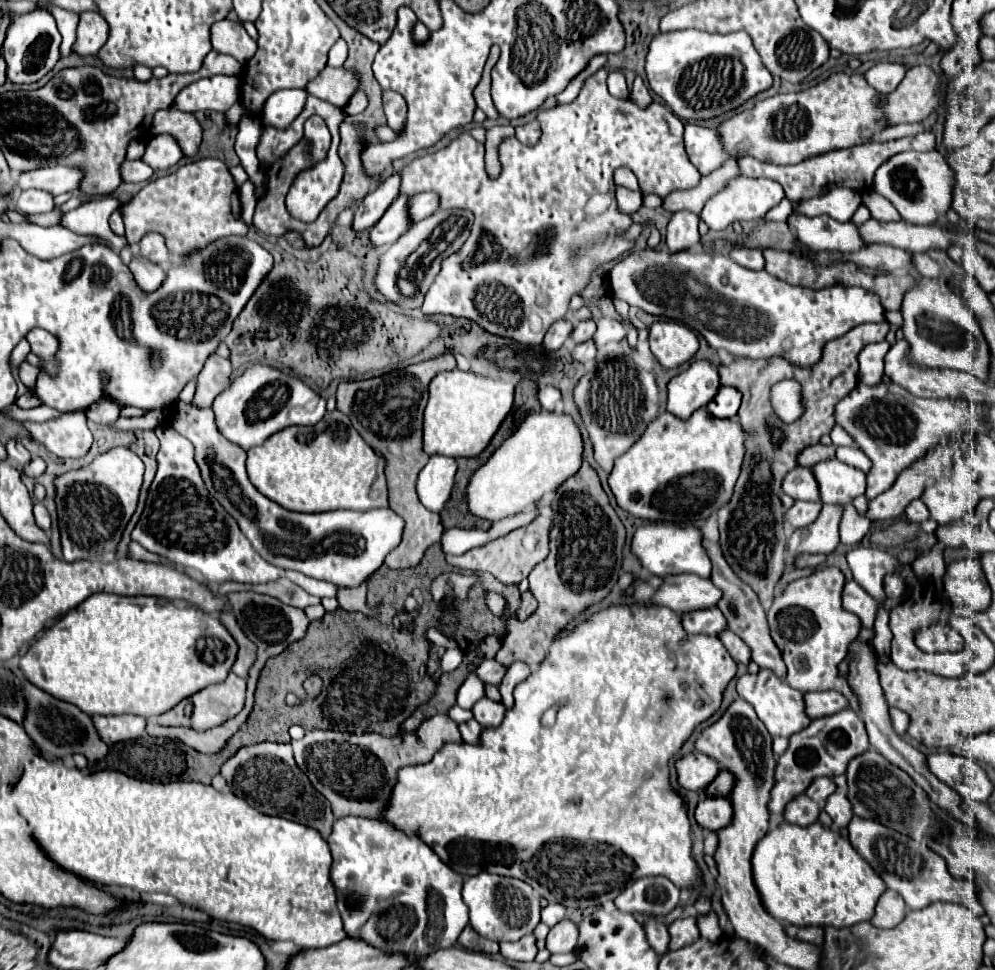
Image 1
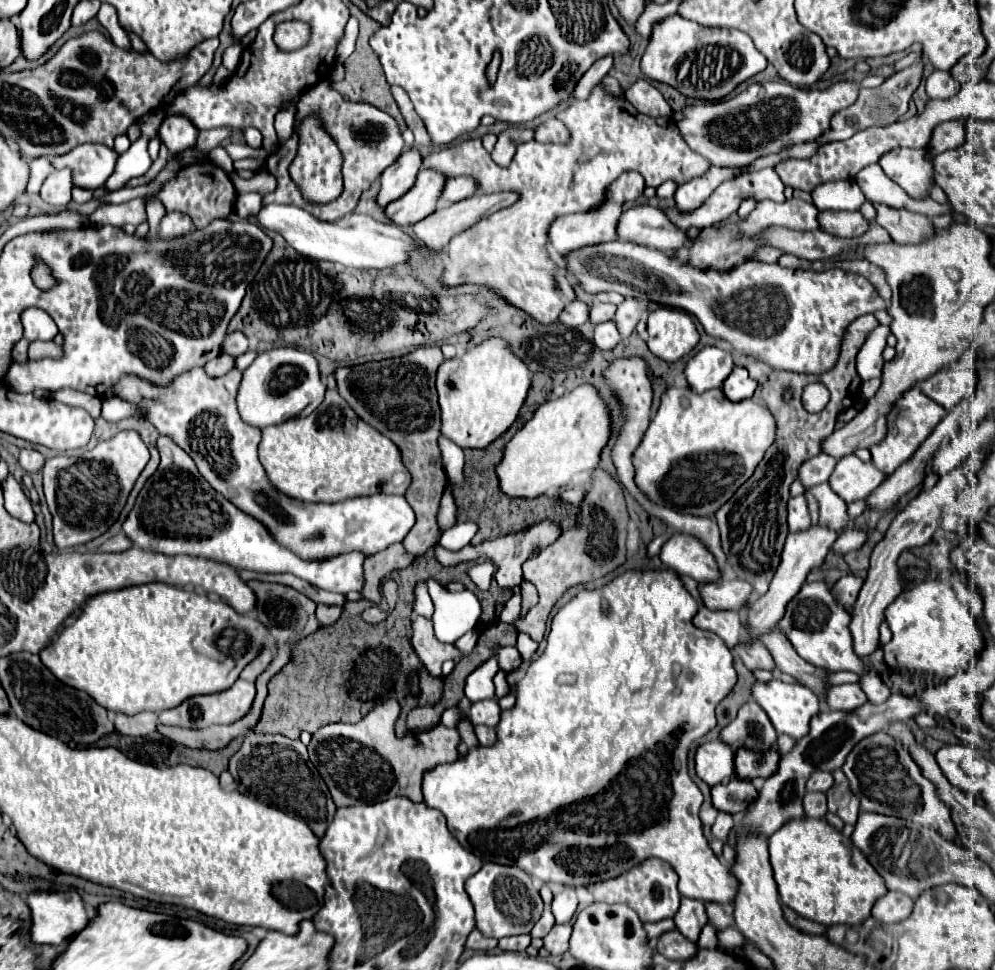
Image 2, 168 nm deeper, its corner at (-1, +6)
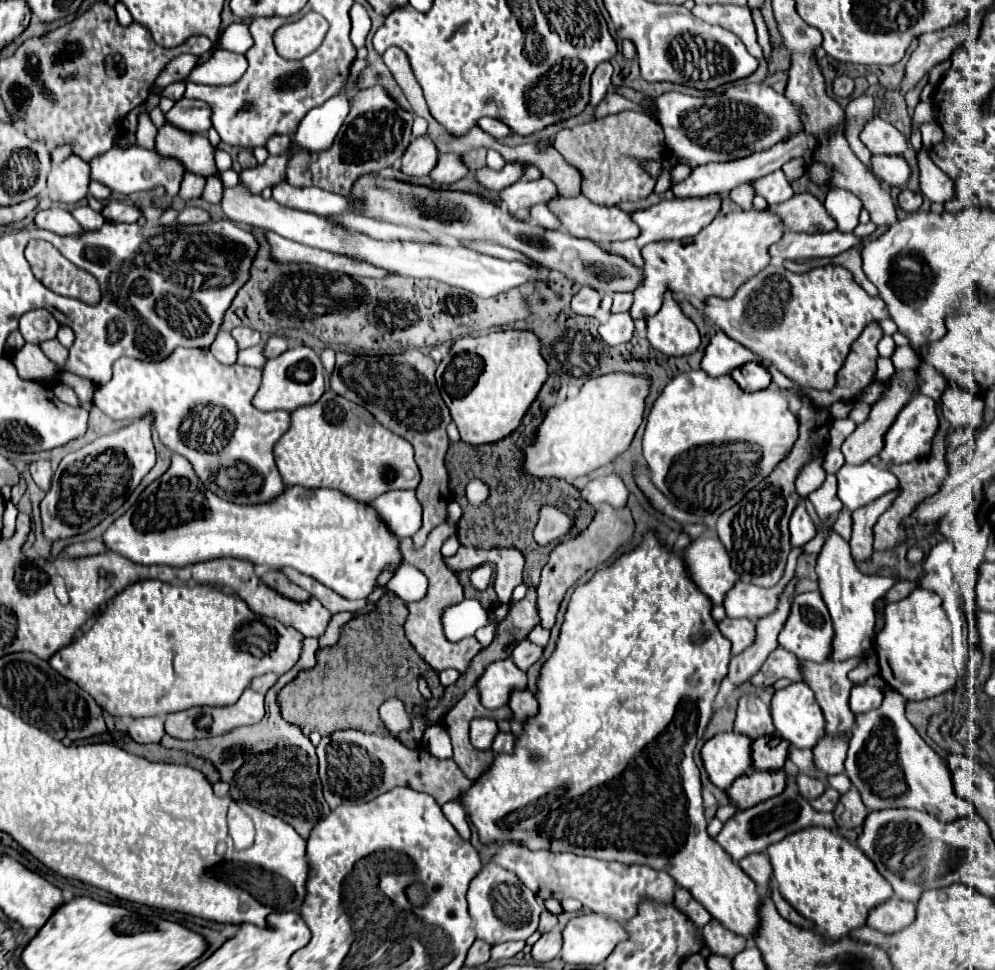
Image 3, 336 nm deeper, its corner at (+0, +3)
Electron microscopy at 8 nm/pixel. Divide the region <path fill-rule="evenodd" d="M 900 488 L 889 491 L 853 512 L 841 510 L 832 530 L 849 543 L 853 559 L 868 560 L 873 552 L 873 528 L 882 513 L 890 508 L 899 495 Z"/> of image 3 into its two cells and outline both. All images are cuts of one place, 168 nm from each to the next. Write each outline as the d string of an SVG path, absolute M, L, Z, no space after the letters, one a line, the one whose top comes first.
M900 488L889 491L874 502L851 512L851 539L847 543L853 559L862 561L872 556L874 524L880 515L890 508L898 497L899 491Z
M845 509L841 510L837 514L832 530L838 534L839 538L849 541L851 539L851 512Z

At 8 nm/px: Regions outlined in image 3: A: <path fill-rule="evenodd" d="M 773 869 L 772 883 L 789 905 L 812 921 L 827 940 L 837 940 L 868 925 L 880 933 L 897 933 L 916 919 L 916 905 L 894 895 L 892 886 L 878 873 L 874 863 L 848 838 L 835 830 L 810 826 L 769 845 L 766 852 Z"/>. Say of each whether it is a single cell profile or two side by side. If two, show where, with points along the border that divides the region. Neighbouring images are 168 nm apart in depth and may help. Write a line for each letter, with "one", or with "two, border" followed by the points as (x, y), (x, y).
A: two, border (893, 895), (875, 906), (867, 914), (866, 924)

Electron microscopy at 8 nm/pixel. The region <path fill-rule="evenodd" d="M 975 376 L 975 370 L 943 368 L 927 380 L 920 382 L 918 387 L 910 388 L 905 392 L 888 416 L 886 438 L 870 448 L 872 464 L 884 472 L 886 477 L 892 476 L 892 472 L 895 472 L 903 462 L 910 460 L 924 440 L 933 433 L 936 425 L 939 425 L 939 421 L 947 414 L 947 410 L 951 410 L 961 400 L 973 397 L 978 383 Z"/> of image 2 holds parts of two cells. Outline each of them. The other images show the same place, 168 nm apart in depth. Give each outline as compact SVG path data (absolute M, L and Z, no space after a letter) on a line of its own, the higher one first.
M943 368L920 382L918 388L945 410L951 410L961 400L973 397L978 383L975 376L975 370Z
M918 387L910 388L903 394L897 405L888 416L888 432L881 443L870 448L872 464L884 472L886 477L892 476L903 462L910 460L913 453L919 449L924 440L933 433L939 421L947 414L947 410L937 402L928 398Z

